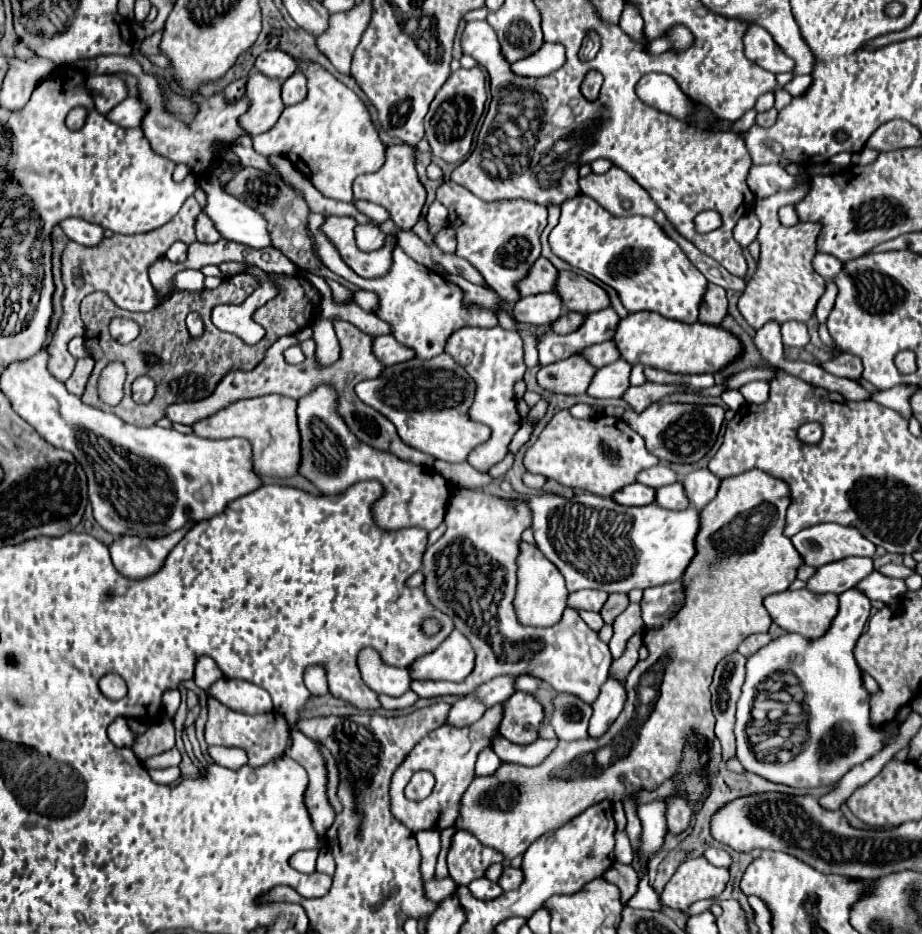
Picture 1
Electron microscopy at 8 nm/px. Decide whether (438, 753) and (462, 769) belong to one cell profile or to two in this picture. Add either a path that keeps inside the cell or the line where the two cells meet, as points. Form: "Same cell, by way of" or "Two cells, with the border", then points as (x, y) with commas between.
Same cell, by way of (452, 760)

